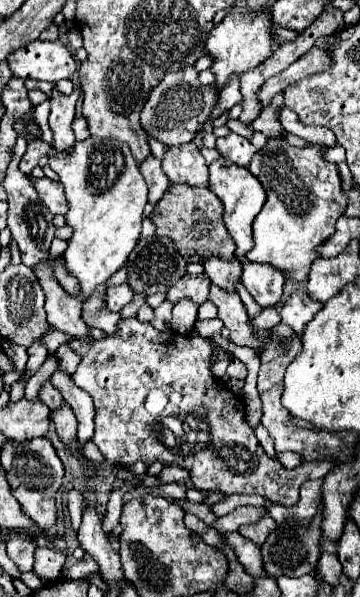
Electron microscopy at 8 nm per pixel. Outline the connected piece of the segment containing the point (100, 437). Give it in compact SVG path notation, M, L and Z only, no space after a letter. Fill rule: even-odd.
M129 318L129 320L121 320L119 322L119 332L113 334L113 336L107 336L105 340L95 340L93 344L87 344L87 342L81 342L81 340L73 340L71 342L71 350L75 354L81 356L81 362L73 374L73 382L85 390L93 402L95 402L95 434L93 434L93 442L95 446L101 450L105 462L109 464L115 464L115 466L121 466L121 464L135 464L135 462L143 462L147 466L151 466L153 462L161 462L161 464L171 464L171 466L181 466L181 468L187 468L191 472L191 476L195 476L195 488L197 490L217 490L217 492L227 492L227 494L261 494L269 500L273 500L275 504L283 504L283 506L291 506L299 500L299 486L305 482L305 480L315 480L315 478L323 478L327 472L331 472L331 462L319 462L319 464L311 464L311 462L303 462L299 468L295 470L285 470L281 466L281 462L269 458L261 444L257 442L255 434L253 434L253 428L247 424L245 420L245 402L235 396L221 380L213 378L211 374L211 368L209 368L209 358L211 358L211 344L209 340L201 338L195 330L187 332L187 334L179 334L179 332L173 332L173 330L165 330L165 332L159 332L155 330L149 322L139 322L137 318Z

